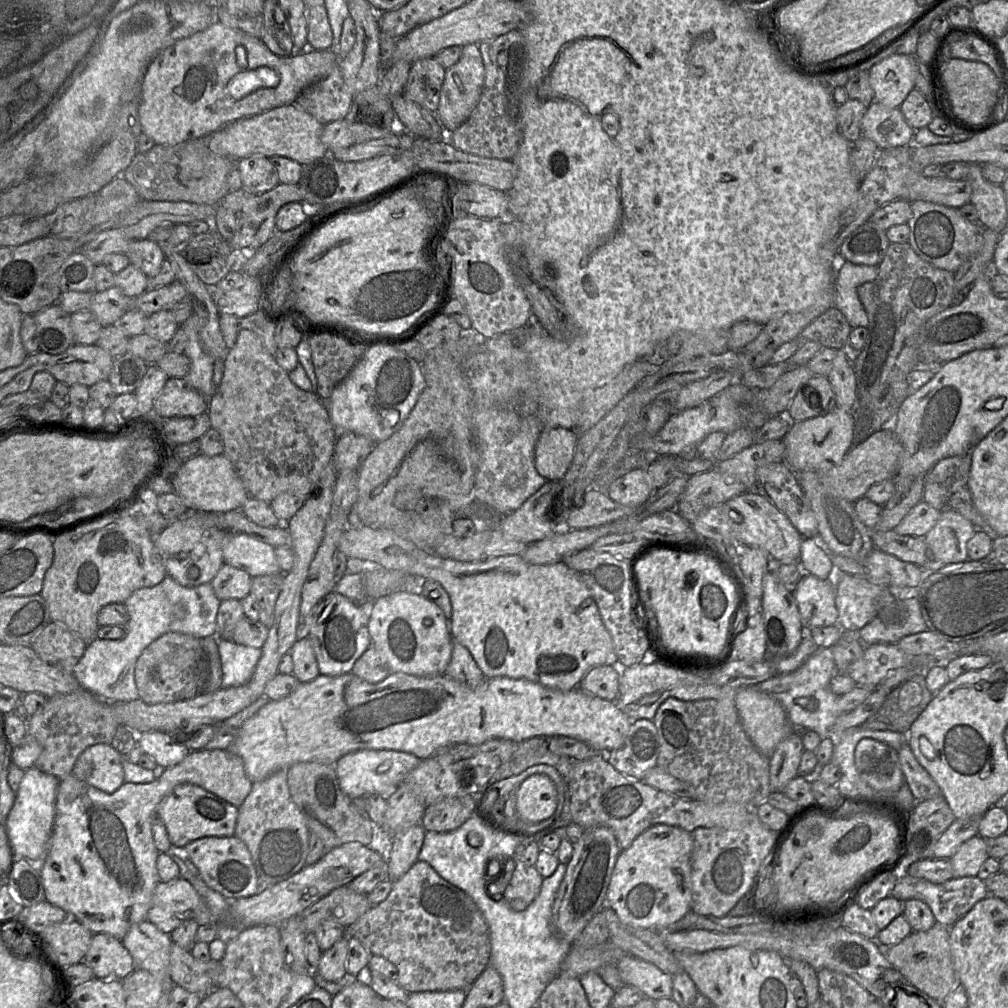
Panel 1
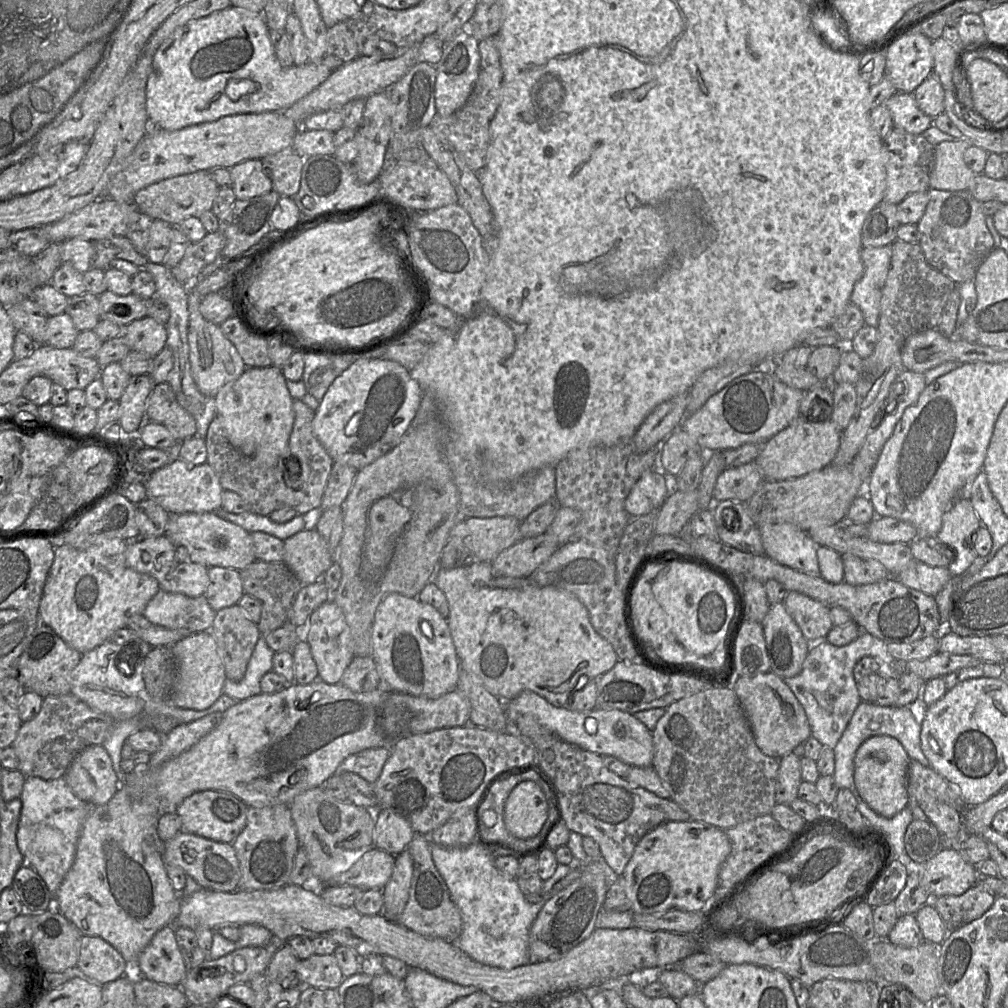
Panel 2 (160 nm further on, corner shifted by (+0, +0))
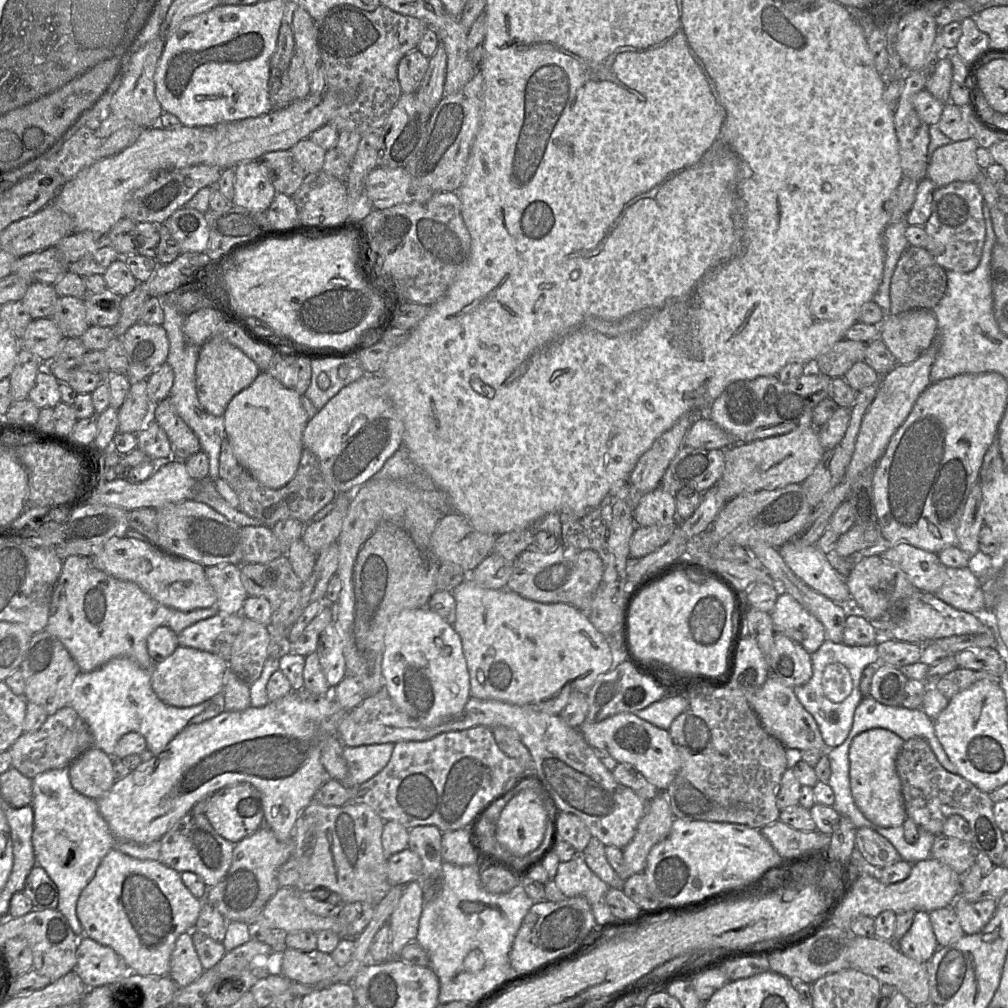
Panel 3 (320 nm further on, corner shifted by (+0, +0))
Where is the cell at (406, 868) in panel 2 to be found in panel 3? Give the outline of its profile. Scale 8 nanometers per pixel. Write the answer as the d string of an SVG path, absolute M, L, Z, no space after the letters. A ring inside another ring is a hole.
M419 881L405 885L399 903L388 920L392 958L398 958L403 947L416 940L423 904Z

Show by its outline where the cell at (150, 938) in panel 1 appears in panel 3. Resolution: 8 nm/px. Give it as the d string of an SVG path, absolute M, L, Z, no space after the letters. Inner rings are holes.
M181 934L171 954L168 976L178 987L186 987L195 982L203 972L204 969L193 945L191 934Z

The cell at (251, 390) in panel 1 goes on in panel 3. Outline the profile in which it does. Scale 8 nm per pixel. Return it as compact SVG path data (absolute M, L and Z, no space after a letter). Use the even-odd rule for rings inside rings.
M225 437L221 443L219 456L219 477L226 481L239 498L239 510L256 518L267 527L273 527L278 521L295 518L307 524L312 517L328 503L333 502L337 493L325 480L319 462L314 453L304 448L297 471L283 487L272 489L255 480L235 458L232 447Z

